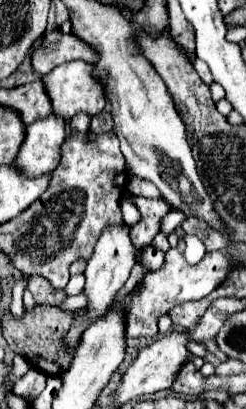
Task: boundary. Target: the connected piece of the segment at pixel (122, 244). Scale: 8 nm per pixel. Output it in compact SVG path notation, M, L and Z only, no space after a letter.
M123 223L123 225L107 225L107 229L103 229L103 233L101 233L101 237L99 237L99 241L97 241L97 245L95 245L95 249L93 249L93 255L91 255L91 259L89 259L89 263L87 263L87 269L85 269L85 277L87 277L85 293L87 293L87 297L89 297L89 303L87 303L87 307L85 307L85 315L75 317L75 323L73 323L73 327L71 327L71 331L69 331L67 339L65 339L69 347L77 345L81 333L83 333L95 319L99 319L99 317L103 317L103 315L107 313L109 303L113 301L115 291L117 291L119 287L123 287L123 283L127 281L129 271L131 271L131 267L135 265L135 253L137 253L137 249L135 249L135 245L133 245L129 233L131 233L131 227L129 227L127 223Z

